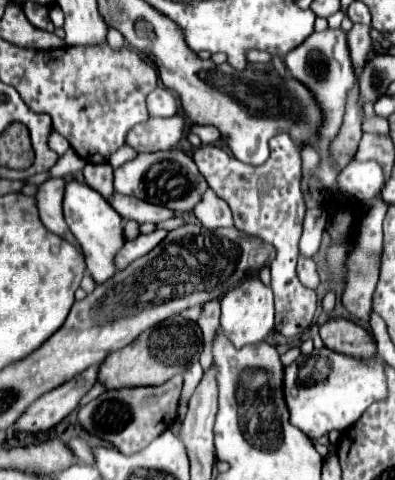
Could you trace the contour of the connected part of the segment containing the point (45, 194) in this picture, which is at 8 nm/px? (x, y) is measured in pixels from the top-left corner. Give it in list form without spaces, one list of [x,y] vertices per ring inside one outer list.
[[[52,177],[52,179],[48,179],[46,183],[40,185],[40,189],[36,193],[40,219],[42,219],[44,227],[48,227],[52,233],[60,235],[68,243],[72,243],[78,251],[82,251],[82,247],[78,245],[74,235],[70,233],[70,229],[68,229],[68,225],[64,221],[64,215],[62,215],[64,187],[66,187],[66,181],[64,179],[56,179],[56,177]]]

